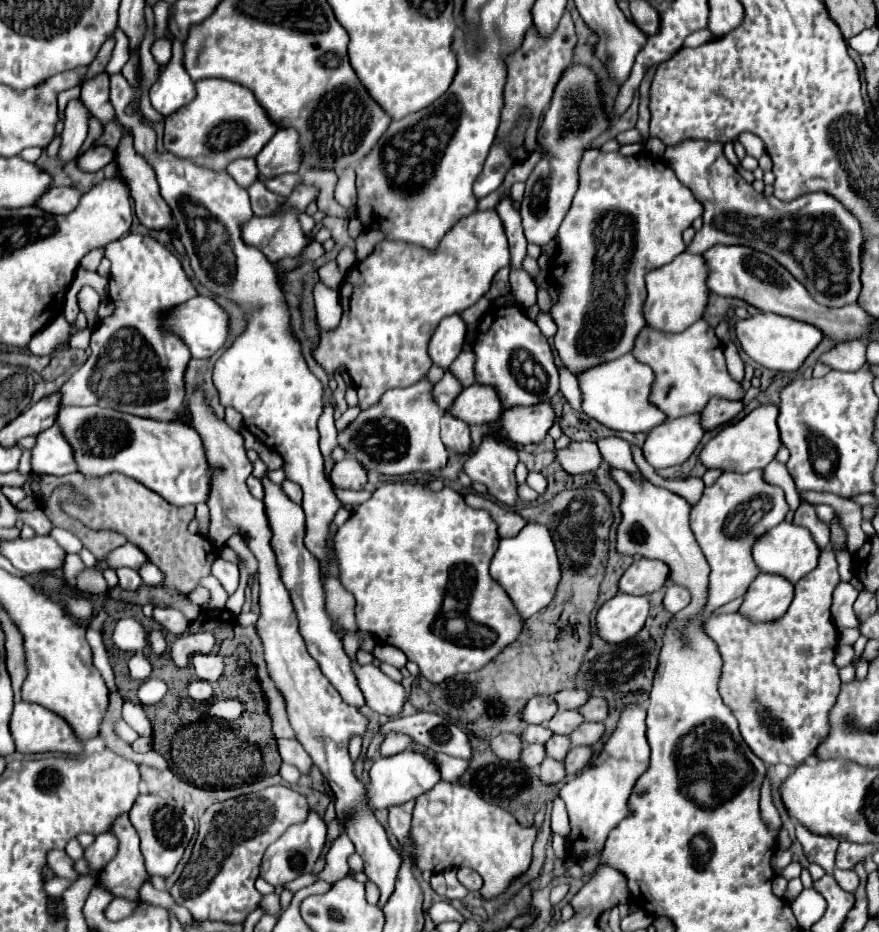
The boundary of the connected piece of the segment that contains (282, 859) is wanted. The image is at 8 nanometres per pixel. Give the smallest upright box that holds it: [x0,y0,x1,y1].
[260,812,326,886]

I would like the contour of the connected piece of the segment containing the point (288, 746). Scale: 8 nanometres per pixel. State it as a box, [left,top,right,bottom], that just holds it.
[278,740,312,774]

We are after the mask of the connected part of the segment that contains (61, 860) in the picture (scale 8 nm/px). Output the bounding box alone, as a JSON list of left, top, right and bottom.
[48,850,79,880]

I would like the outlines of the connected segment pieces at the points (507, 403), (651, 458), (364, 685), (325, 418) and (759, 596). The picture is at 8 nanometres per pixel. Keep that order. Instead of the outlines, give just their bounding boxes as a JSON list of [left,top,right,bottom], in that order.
[[476,306,558,408],[644,416,704,468],[352,660,406,716],[318,402,336,480],[740,574,794,620]]

